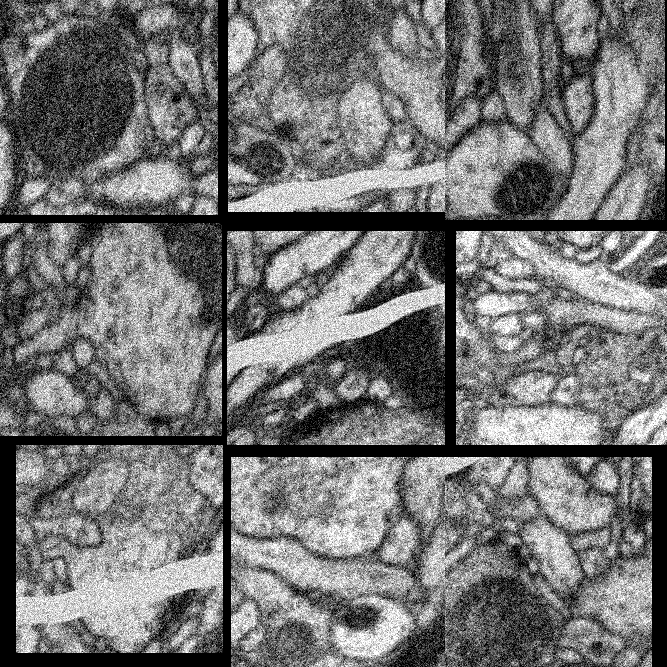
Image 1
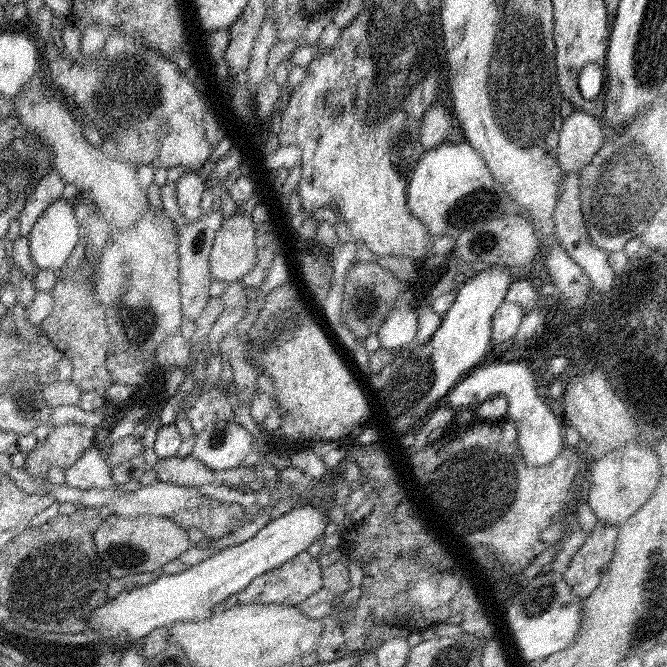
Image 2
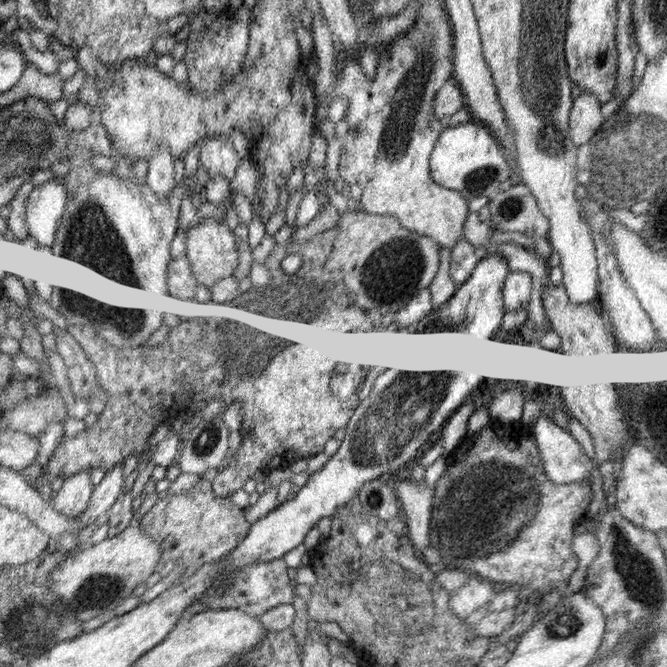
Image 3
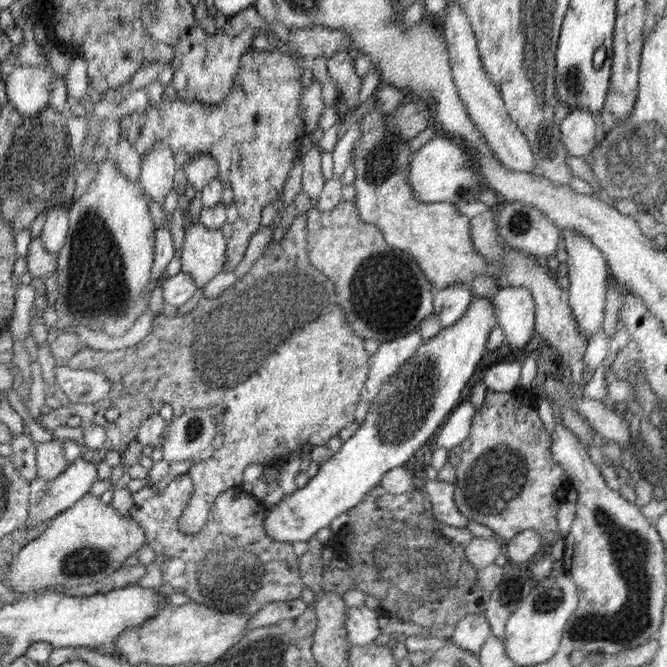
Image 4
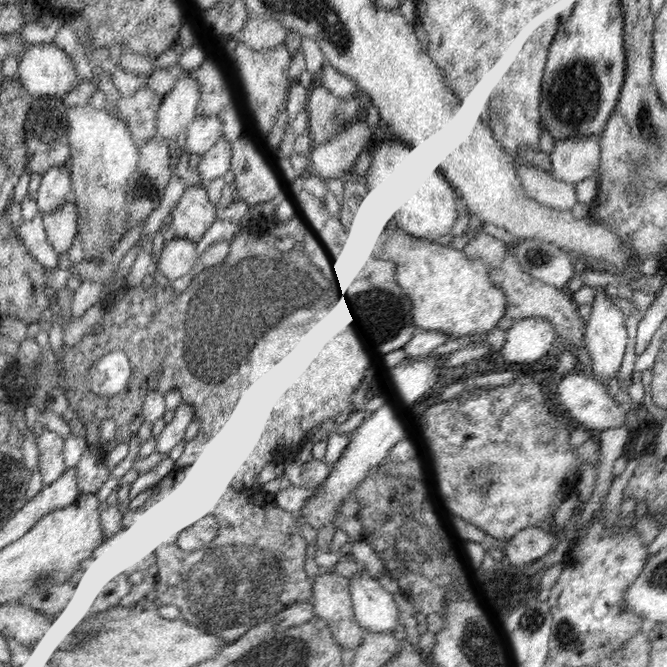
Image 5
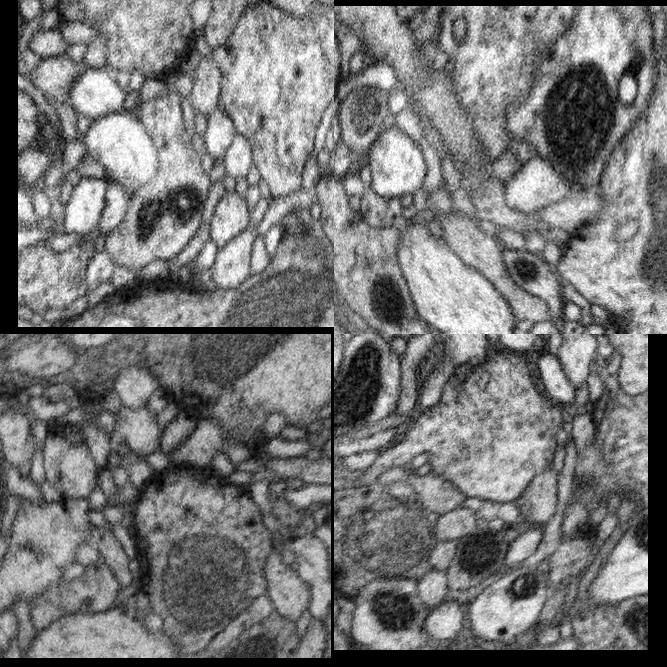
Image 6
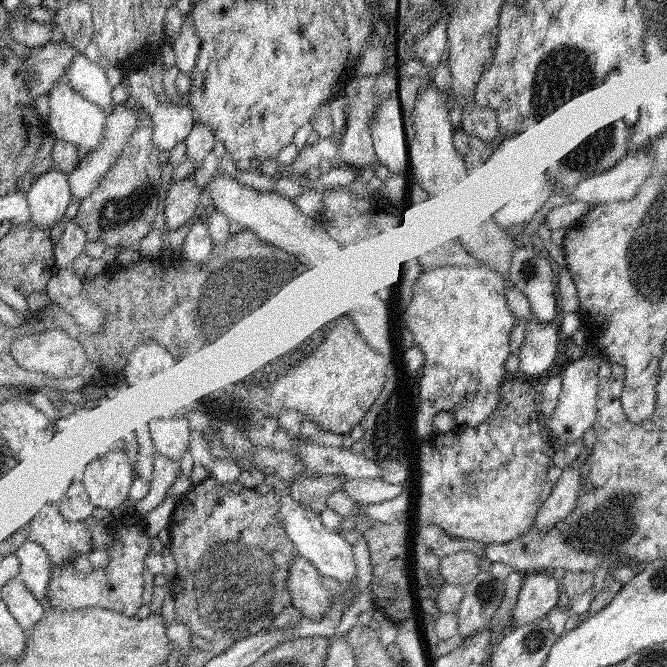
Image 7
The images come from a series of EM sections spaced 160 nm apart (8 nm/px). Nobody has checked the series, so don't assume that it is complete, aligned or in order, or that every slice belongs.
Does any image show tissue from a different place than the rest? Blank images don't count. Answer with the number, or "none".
none

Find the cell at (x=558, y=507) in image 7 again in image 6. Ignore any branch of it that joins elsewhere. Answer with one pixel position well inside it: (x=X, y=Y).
(x=539, y=503)

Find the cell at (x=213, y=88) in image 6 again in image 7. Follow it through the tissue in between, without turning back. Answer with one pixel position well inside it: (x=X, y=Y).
(x=187, y=44)

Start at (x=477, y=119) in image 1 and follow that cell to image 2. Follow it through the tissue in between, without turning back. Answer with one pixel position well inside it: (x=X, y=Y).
(x=438, y=122)

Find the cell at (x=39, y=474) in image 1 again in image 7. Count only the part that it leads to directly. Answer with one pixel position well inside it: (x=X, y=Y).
(x=181, y=200)

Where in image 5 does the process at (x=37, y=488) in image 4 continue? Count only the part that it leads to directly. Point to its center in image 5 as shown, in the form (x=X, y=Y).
(x=65, y=491)

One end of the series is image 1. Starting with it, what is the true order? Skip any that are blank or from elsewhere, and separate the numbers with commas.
1, 2, 3, 4, 5, 6, 7

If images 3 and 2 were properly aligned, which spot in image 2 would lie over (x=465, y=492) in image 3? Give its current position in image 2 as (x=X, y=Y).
(x=449, y=475)

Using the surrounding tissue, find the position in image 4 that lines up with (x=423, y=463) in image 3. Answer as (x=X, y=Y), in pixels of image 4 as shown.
(x=439, y=445)

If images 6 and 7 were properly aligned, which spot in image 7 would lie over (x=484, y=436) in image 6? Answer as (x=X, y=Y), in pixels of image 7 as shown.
(x=475, y=472)

